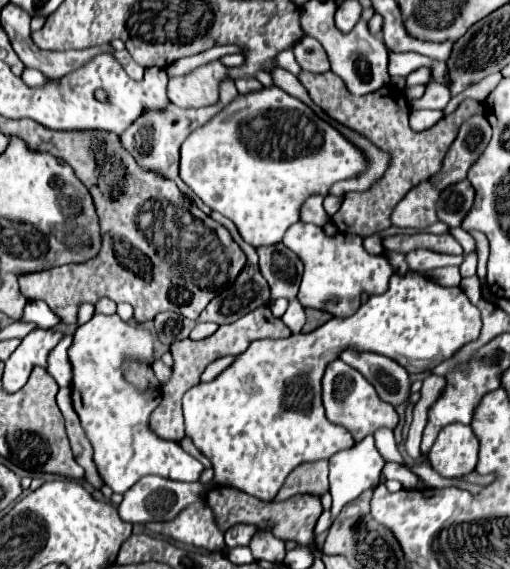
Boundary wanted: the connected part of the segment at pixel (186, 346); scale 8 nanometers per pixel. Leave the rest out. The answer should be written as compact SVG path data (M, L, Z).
M262 305L254 311L250 311L248 315L240 317L234 323L222 325L218 327L218 331L206 339L200 341L192 341L192 339L182 339L182 341L174 341L174 345L170 345L170 353L174 359L172 365L172 375L170 379L160 387L162 391L162 401L158 405L158 409L154 409L152 417L150 417L150 427L154 433L158 433L158 437L162 439L170 439L170 441L180 441L184 437L184 417L182 417L182 395L200 383L200 373L204 371L204 367L208 363L212 363L216 357L224 357L224 355L238 355L244 353L248 349L248 345L256 339L282 339L282 337L290 337L290 329L282 323L282 319L276 319L270 313L268 305Z

